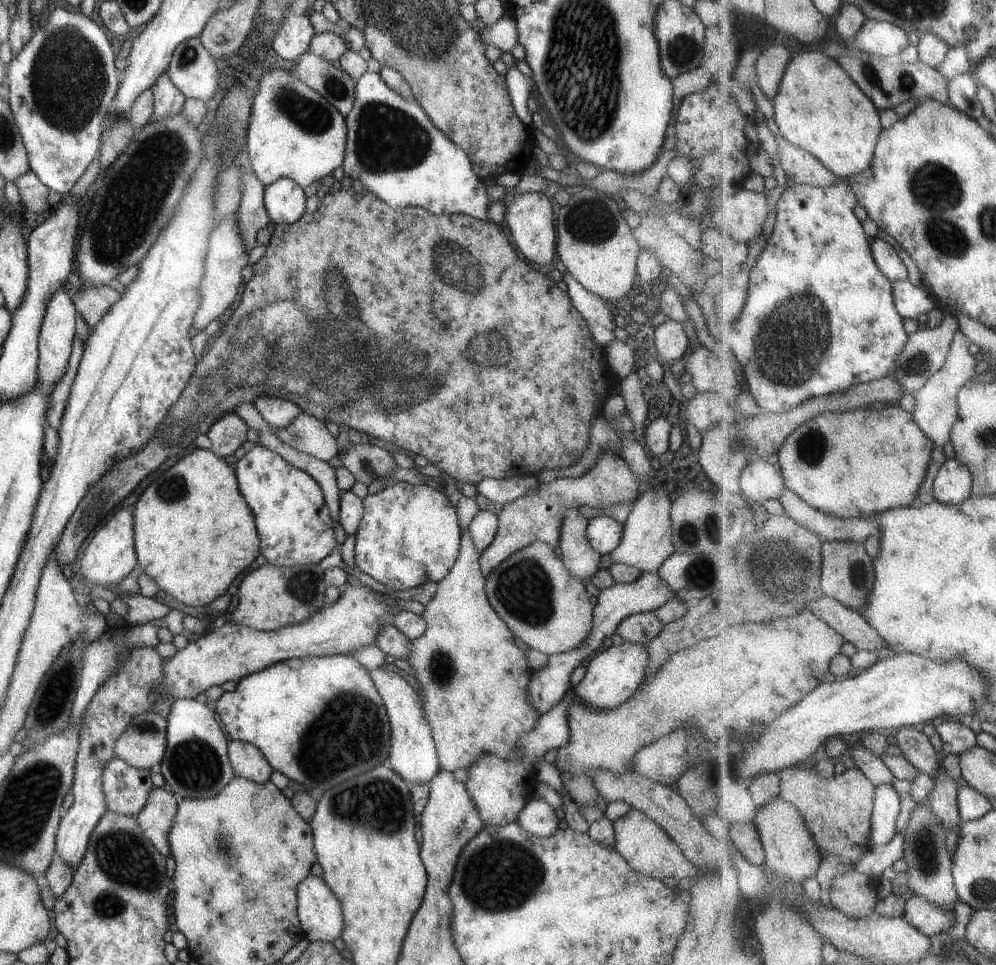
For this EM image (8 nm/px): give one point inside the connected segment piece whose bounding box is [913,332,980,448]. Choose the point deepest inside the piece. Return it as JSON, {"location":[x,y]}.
{"location":[936,412]}

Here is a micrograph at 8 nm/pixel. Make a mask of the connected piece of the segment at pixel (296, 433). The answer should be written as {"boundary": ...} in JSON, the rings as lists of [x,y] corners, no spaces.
{"boundary":[[[300,411],[287,426],[278,430],[271,427],[270,430],[284,445],[317,460],[328,461],[336,456],[338,449],[335,437],[329,434],[324,424],[314,416]]]}

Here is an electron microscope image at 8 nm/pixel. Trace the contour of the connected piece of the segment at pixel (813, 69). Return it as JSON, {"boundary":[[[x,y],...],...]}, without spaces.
{"boundary":[[[809,50],[793,56],[771,104],[779,134],[814,154],[843,180],[864,173],[872,165],[884,129],[880,109],[839,66],[837,59]]]}

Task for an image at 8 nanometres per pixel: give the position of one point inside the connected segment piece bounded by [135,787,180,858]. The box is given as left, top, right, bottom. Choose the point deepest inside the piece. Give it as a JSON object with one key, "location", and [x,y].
{"location":[155,817]}

